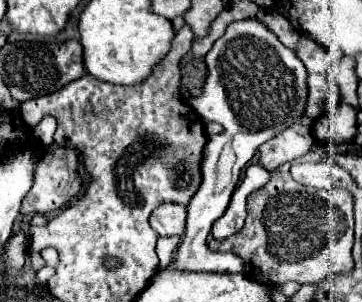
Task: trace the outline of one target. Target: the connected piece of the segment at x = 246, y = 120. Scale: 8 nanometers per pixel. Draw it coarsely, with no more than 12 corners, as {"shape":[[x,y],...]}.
{"shape":[[254,18],[206,54],[188,104],[222,124],[170,268],[236,274],[208,250],[240,170],[304,118],[308,74]]}

